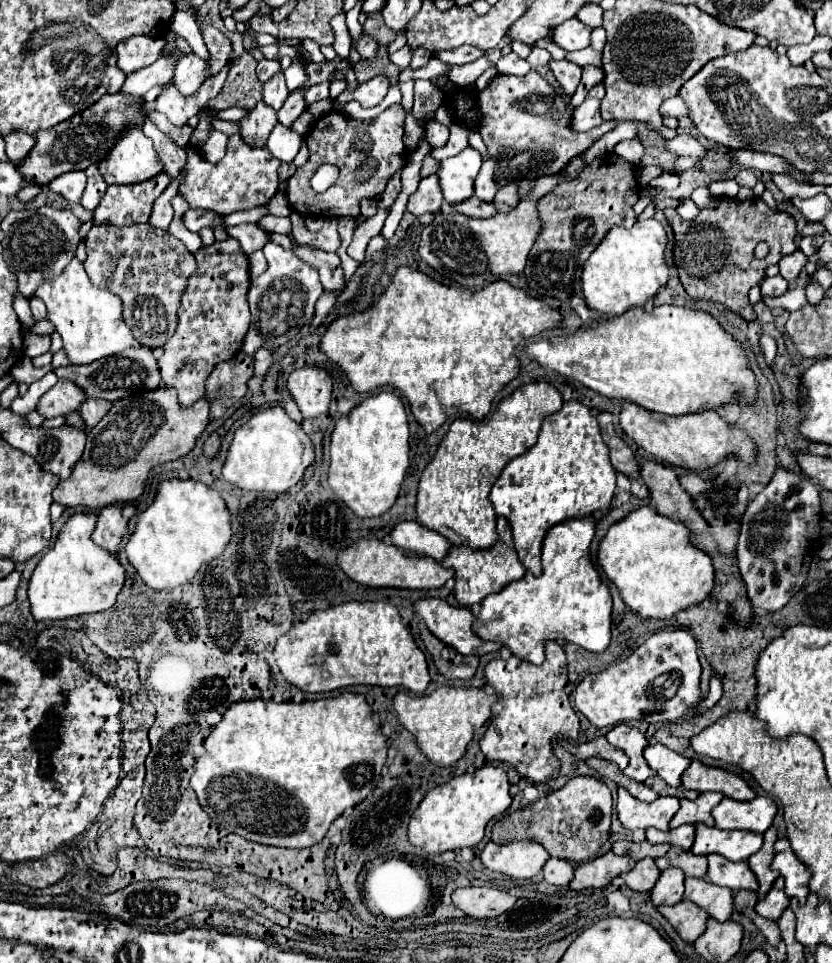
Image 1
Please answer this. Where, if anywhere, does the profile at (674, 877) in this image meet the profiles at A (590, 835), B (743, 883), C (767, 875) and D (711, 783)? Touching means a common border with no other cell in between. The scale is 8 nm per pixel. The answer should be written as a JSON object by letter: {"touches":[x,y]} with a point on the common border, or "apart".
{"A":"apart","B":"apart","C":"apart","D":"apart"}

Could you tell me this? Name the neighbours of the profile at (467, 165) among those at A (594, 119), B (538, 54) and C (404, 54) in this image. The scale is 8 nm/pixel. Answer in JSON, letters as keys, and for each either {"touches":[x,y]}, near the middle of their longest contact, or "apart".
{"A":"apart","B":"apart","C":"apart"}

